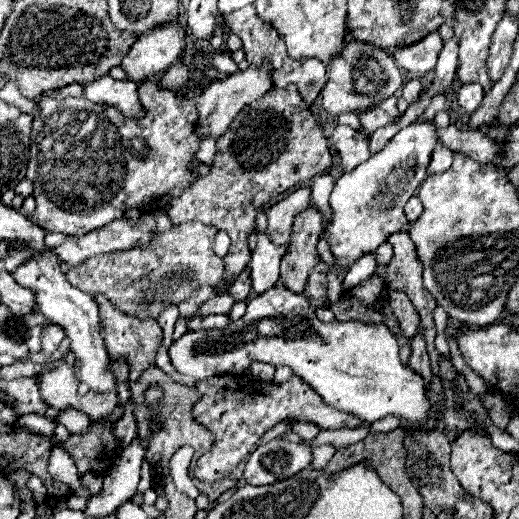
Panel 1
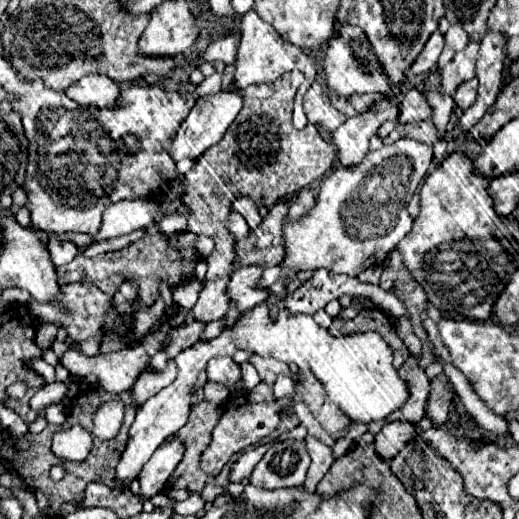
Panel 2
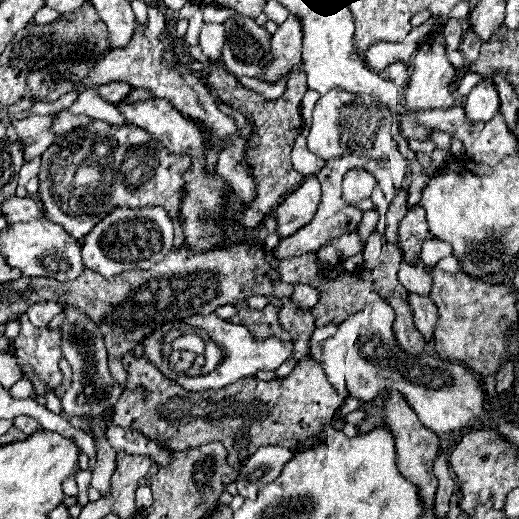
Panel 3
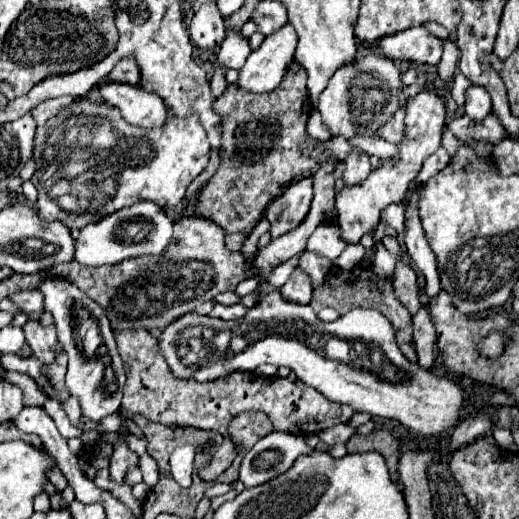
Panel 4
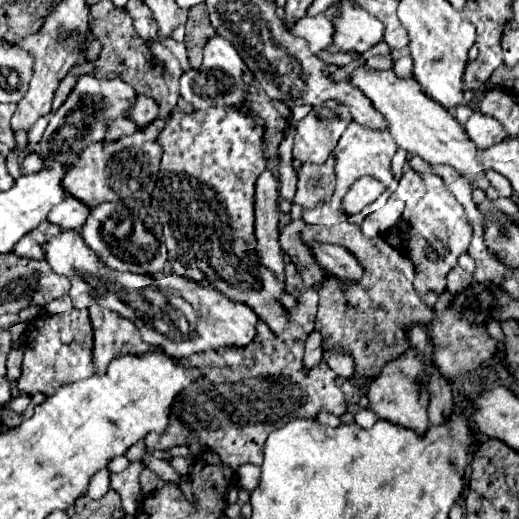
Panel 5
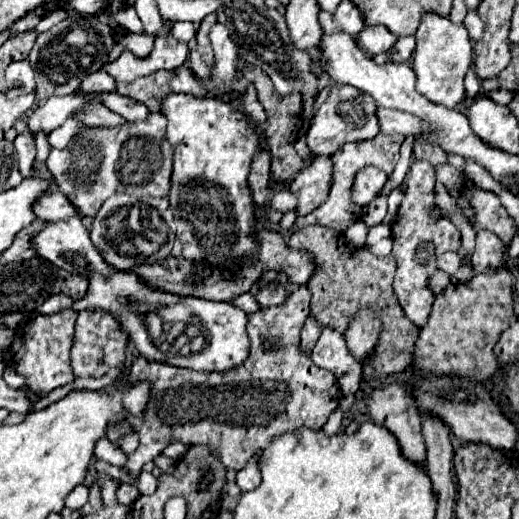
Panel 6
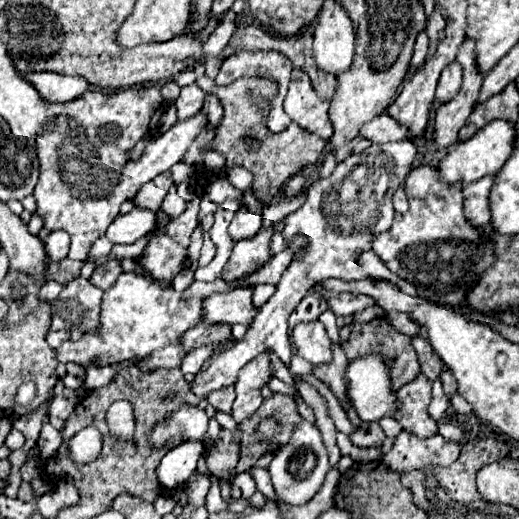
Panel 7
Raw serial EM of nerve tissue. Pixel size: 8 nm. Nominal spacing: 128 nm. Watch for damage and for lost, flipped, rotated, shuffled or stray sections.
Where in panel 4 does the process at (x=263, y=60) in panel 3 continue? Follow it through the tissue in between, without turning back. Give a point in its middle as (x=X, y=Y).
(x=236, y=49)

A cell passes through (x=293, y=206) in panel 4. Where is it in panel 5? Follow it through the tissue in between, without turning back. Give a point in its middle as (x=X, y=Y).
(x=316, y=184)

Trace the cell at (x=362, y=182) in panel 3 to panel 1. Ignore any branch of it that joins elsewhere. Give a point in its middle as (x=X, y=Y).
(x=354, y=147)

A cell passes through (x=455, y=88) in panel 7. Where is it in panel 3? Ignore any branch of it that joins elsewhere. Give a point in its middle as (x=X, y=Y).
(x=483, y=102)

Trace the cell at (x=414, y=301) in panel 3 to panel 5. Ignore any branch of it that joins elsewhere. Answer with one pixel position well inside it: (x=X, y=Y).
(x=434, y=227)

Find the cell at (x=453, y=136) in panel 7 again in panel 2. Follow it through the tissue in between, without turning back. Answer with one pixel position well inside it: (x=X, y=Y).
(x=491, y=56)

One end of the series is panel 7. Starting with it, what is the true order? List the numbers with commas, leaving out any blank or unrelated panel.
7, 2, 1, 4, 3, 6, 5

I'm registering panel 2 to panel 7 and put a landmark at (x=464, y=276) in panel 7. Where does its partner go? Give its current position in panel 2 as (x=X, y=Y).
(x=476, y=280)

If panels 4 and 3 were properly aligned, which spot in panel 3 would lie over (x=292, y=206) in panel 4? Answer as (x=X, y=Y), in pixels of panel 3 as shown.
(x=291, y=216)

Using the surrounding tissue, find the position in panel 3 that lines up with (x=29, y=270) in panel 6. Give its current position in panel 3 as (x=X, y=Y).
(x=28, y=280)

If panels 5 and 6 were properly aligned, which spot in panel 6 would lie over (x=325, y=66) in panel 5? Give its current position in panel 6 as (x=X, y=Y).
(x=335, y=62)

